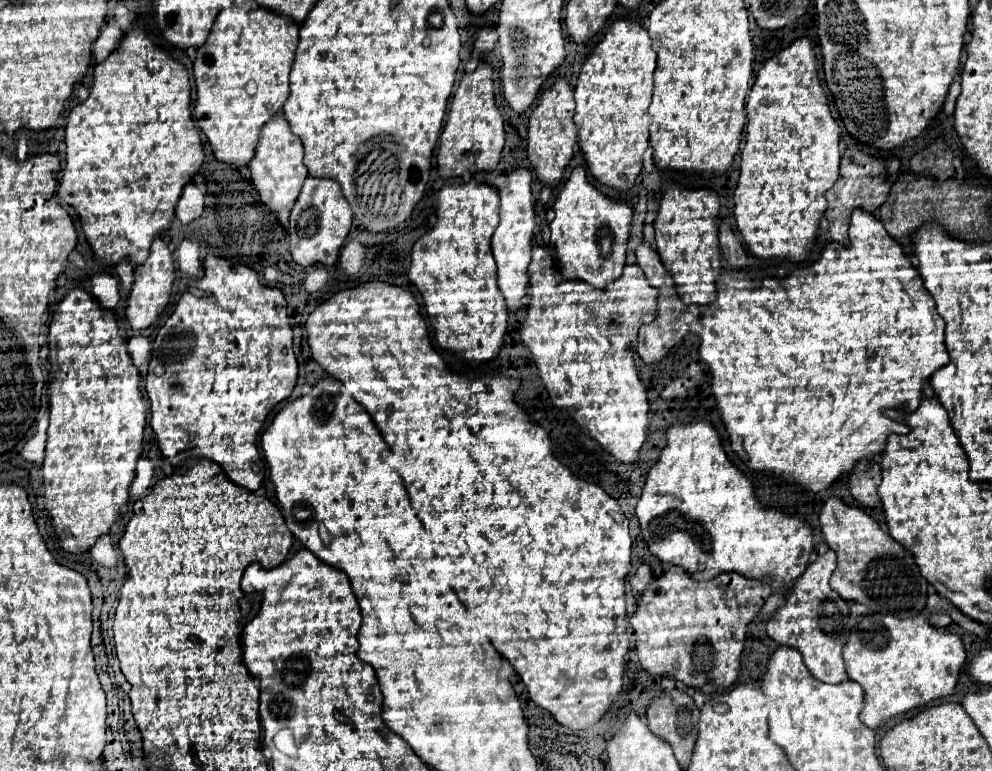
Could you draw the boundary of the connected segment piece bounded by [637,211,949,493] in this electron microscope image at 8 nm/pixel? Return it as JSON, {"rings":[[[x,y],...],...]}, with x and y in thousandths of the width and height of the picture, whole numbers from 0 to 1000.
{"rings":[[[862,274],[858,279],[858,297],[856,297],[856,320],[850,320],[846,315],[834,315],[826,339],[814,344],[814,346],[805,346],[801,349],[801,354],[793,362],[783,362],[771,359],[769,362],[757,362],[755,354],[751,351],[729,351],[725,364],[723,364],[723,390],[707,398],[707,396],[689,396],[680,370],[676,364],[676,354],[672,354],[672,349],[668,346],[664,331],[660,323],[656,323],[652,315],[646,315],[642,323],[642,344],[650,351],[652,362],[664,375],[664,409],[656,422],[648,422],[644,427],[644,450],[642,458],[650,471],[662,471],[666,468],[674,453],[678,453],[682,447],[682,440],[691,437],[693,432],[703,432],[707,437],[707,466],[715,473],[717,479],[717,489],[719,489],[719,512],[723,518],[723,530],[727,536],[727,543],[731,549],[731,556],[735,562],[735,572],[737,572],[737,582],[739,588],[753,601],[753,606],[757,611],[763,613],[775,613],[783,621],[787,621],[791,629],[799,629],[805,632],[814,639],[826,639],[832,637],[836,629],[840,629],[850,613],[858,613],[862,608],[862,603],[866,598],[880,598],[884,590],[888,590],[892,585],[892,575],[896,569],[896,564],[900,562],[908,562],[914,564],[918,556],[912,546],[902,546],[894,541],[896,530],[910,530],[912,536],[918,536],[920,530],[926,528],[928,518],[930,518],[930,499],[932,494],[939,492],[939,486],[953,476],[957,468],[957,458],[953,453],[953,416],[951,411],[945,406],[941,385],[936,383],[936,377],[930,372],[930,362],[924,354],[924,349],[916,341],[916,336],[910,328],[910,320],[892,300],[890,289],[886,284],[882,284],[882,279],[874,276],[874,274]]]}

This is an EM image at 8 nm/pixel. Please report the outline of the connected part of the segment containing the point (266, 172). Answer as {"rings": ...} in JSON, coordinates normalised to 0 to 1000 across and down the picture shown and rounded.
{"rings":[[[277,149],[273,160],[269,160],[263,167],[263,180],[257,196],[255,209],[251,211],[253,222],[253,237],[261,250],[261,258],[273,276],[281,276],[285,271],[291,271],[297,266],[297,258],[301,256],[301,248],[305,243],[305,235],[309,230],[309,217],[305,211],[306,191],[301,185],[301,178],[297,178],[291,167],[291,160],[285,149]]]}

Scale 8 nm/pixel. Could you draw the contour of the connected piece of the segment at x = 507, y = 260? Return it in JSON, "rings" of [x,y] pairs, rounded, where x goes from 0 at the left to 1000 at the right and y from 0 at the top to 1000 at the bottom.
{"rings":[[[519,219],[511,224],[513,240],[503,248],[505,256],[505,289],[495,310],[497,333],[501,339],[501,367],[507,380],[513,409],[519,409],[527,396],[525,388],[531,383],[533,370],[533,341],[535,341],[535,313],[539,307],[539,263],[535,250],[535,222]]]}

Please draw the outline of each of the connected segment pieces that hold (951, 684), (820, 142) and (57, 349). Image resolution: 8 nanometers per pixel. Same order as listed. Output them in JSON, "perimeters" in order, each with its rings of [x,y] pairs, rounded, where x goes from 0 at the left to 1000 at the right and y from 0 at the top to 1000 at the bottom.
{"perimeters":[[[[864,782],[856,785],[860,795],[866,795],[866,813],[856,821],[850,855],[856,881],[864,883],[872,896],[872,920],[866,927],[870,940],[884,948],[906,927],[963,899],[975,852],[965,824],[939,813],[930,795],[920,803],[904,803],[876,795]]],[[[803,51],[801,56],[797,56],[793,64],[789,64],[783,74],[775,77],[763,95],[763,102],[761,102],[761,110],[757,113],[755,118],[755,126],[753,126],[753,134],[751,134],[751,141],[753,141],[753,173],[751,173],[751,191],[747,196],[747,227],[745,227],[745,237],[743,237],[743,245],[741,245],[741,253],[739,253],[739,263],[741,263],[741,271],[739,271],[739,279],[742,287],[743,298],[739,300],[749,323],[753,326],[753,333],[756,331],[767,336],[786,336],[799,339],[799,341],[809,342],[815,339],[815,331],[822,318],[822,310],[824,310],[824,297],[826,297],[826,287],[828,287],[828,279],[832,276],[834,271],[834,261],[832,261],[832,248],[840,243],[840,237],[844,235],[844,227],[846,227],[846,178],[848,178],[848,167],[844,162],[844,157],[838,152],[838,141],[836,141],[836,131],[830,121],[830,113],[828,113],[828,105],[826,105],[826,97],[824,97],[824,77],[822,77],[822,69],[820,69],[820,61],[816,56],[816,51]]],[[[74,375],[68,380],[68,385],[57,396],[57,406],[53,409],[51,424],[49,424],[49,471],[51,471],[51,497],[49,497],[49,556],[47,556],[47,582],[45,582],[45,601],[43,601],[43,645],[49,663],[49,671],[53,676],[53,686],[59,696],[59,707],[64,715],[82,720],[88,717],[96,702],[102,694],[108,694],[112,681],[120,671],[120,660],[130,650],[130,629],[136,621],[136,603],[140,593],[144,590],[144,556],[148,543],[148,530],[142,518],[140,507],[140,484],[138,476],[132,468],[132,460],[128,458],[128,442],[120,435],[120,424],[116,416],[114,403],[106,403],[98,388],[94,388],[84,375]]]]}

